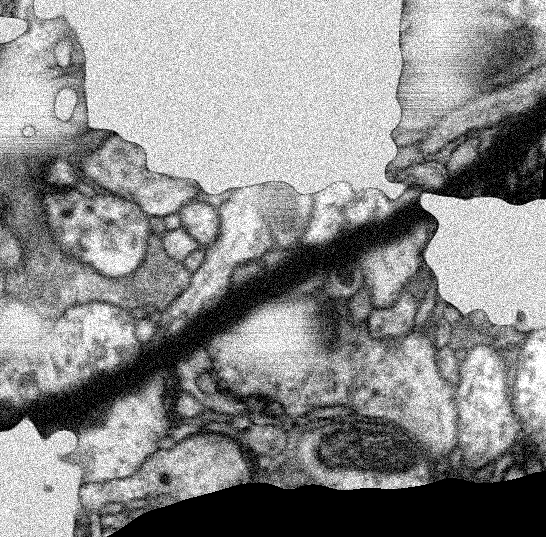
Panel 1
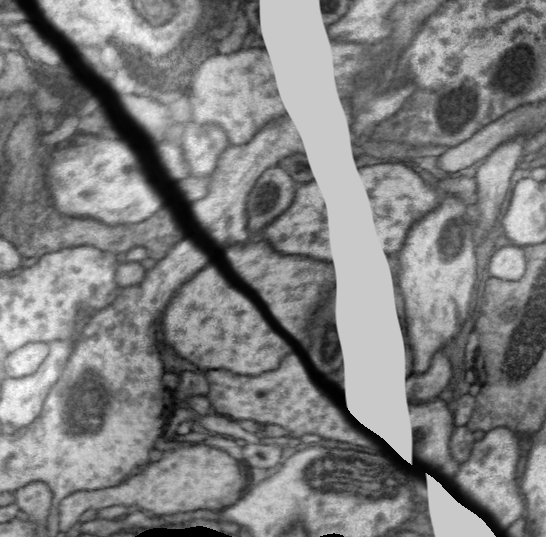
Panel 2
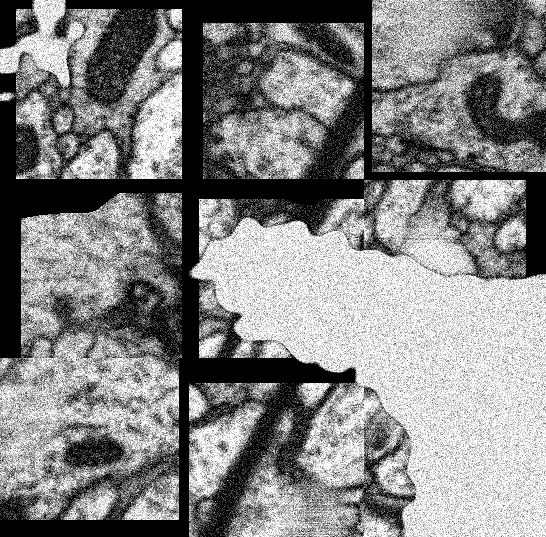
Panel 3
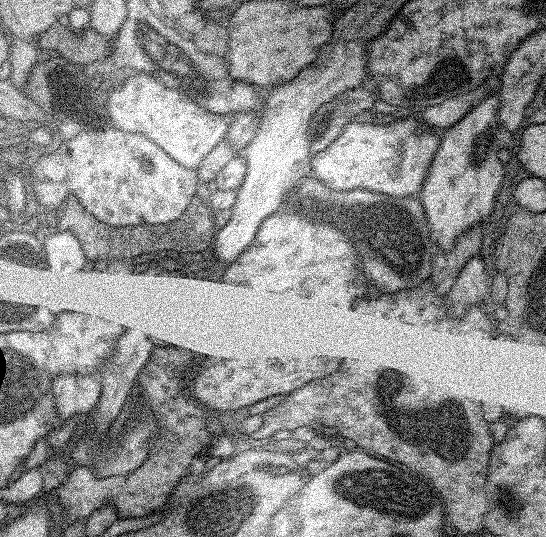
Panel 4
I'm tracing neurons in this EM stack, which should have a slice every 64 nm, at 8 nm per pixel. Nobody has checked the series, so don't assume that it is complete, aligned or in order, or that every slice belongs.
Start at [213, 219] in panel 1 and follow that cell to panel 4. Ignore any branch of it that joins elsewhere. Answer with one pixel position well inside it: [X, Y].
[232, 178]

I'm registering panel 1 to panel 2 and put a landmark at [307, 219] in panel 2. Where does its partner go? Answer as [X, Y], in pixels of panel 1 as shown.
[330, 222]

